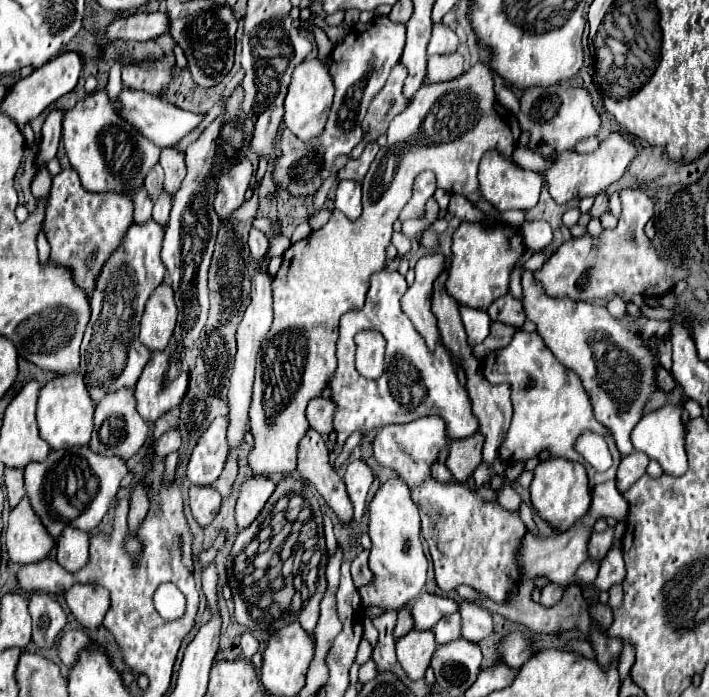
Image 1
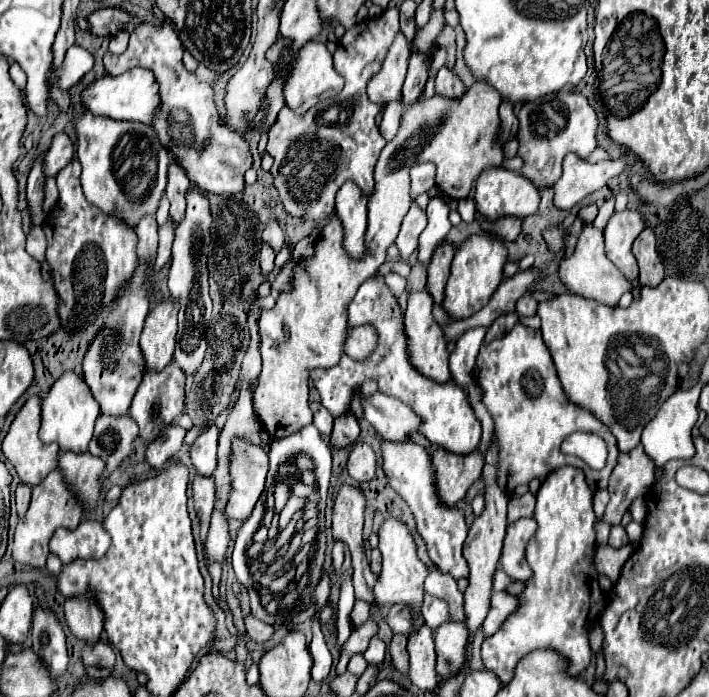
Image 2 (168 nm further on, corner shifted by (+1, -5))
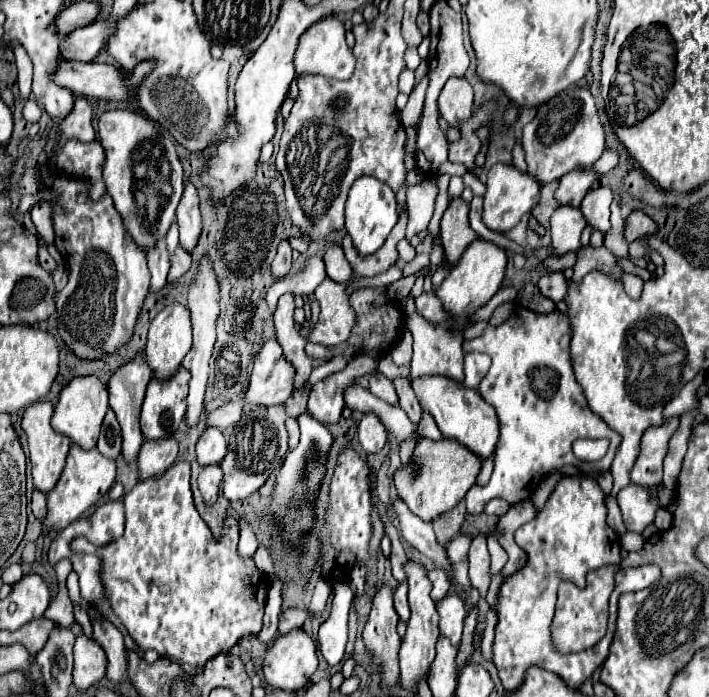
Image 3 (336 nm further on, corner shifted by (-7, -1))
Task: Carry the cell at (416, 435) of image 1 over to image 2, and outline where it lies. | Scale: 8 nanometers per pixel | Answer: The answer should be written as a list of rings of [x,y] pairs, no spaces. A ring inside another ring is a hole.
[[[372,393],[362,399],[364,417],[384,439],[408,439],[410,431],[418,431],[418,417],[402,401],[384,393]]]

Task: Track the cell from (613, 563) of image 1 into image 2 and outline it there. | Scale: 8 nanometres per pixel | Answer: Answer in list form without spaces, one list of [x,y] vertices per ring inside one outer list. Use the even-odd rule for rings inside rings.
[[[622,525],[612,527],[612,531],[610,531],[610,545],[612,547],[624,547],[624,545],[628,545],[628,533],[626,533],[626,529]]]

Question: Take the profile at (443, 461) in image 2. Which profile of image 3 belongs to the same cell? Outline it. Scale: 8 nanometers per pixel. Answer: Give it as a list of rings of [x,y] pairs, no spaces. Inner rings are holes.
[[[420,439],[416,443],[412,463],[396,471],[394,485],[398,495],[404,499],[404,503],[410,507],[414,515],[418,515],[424,521],[432,521],[440,513],[454,509],[460,503],[460,499],[464,499],[466,491],[476,483],[480,467],[482,459],[468,451],[464,445],[456,443],[454,439]]]

